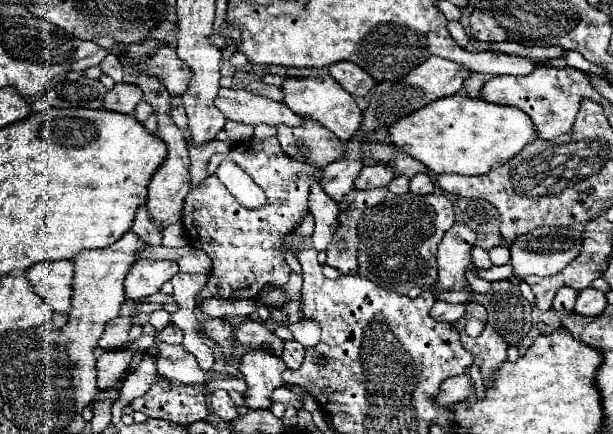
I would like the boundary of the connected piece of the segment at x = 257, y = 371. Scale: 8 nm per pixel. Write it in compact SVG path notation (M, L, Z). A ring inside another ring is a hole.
M267 349L247 351L241 361L241 373L247 383L245 407L249 409L269 409L271 393L277 387L283 387L281 373L285 363L281 357L275 357Z

